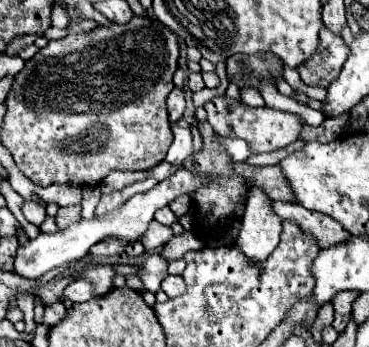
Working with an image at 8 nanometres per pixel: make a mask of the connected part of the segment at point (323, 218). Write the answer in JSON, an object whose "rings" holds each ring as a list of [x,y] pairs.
{"rings":[[[274,201],[272,211],[282,221],[294,221],[300,229],[304,229],[304,233],[312,235],[320,247],[330,247],[336,241],[344,241],[344,237],[348,237],[348,233],[342,229],[342,225],[336,219],[324,213],[304,209],[300,203]]]}

